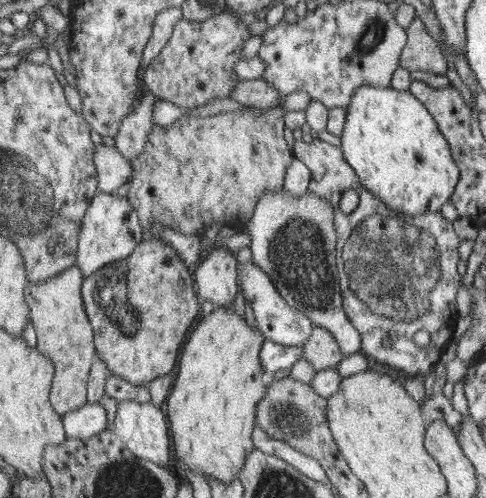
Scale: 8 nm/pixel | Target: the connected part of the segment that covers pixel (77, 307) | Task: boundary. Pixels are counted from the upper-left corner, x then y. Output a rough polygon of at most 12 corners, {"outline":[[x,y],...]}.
{"outline":[[76,265],[25,288],[30,320],[58,363],[54,408],[88,402],[97,337]]}

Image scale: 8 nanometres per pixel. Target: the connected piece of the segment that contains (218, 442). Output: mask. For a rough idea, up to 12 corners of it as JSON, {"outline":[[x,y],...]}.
{"outline":[[232,306],[190,332],[164,410],[176,467],[230,482],[266,336]]}

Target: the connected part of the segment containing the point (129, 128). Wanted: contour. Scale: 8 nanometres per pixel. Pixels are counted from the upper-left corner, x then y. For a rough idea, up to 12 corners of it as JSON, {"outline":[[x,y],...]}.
{"outline":[[144,91],[138,107],[122,119],[118,151],[132,162],[153,128],[154,104]]}

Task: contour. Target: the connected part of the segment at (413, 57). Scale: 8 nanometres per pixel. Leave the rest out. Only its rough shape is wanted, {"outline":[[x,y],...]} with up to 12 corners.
{"outline":[[416,17],[405,32],[400,67],[448,74],[440,43]]}

